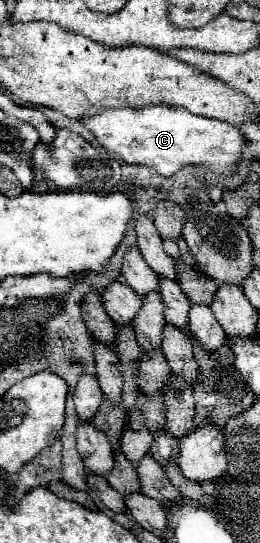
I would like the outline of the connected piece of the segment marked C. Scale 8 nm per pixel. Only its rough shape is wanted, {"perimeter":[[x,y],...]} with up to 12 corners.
{"perimeter":[[178,106],[80,120],[106,152],[172,176],[230,174],[244,134]]}

